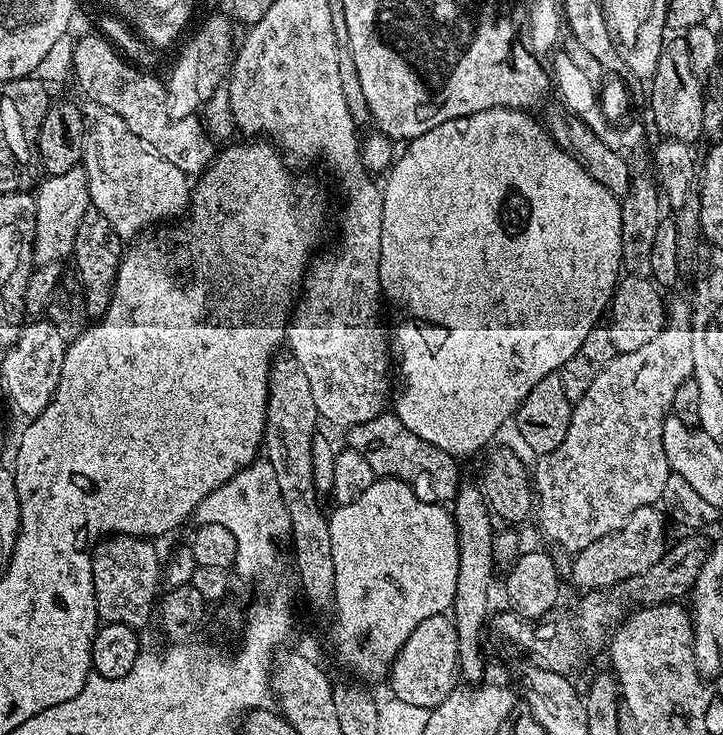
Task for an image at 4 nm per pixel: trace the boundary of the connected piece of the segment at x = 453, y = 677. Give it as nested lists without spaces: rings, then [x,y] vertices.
[[[441,614],[434,618],[426,618],[426,622],[418,622],[406,638],[406,642],[396,655],[396,661],[390,665],[386,684],[392,687],[391,695],[403,702],[410,702],[415,706],[434,709],[458,687],[458,673],[460,670],[460,659],[458,658],[458,634],[455,623],[447,615]]]

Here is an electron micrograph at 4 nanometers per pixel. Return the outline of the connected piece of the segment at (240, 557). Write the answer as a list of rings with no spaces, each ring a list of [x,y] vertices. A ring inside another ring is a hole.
[[[257,458],[245,466],[234,478],[230,478],[218,490],[214,490],[202,502],[198,502],[194,513],[197,525],[217,524],[226,526],[234,534],[236,562],[234,572],[252,580],[268,572],[276,564],[276,540],[290,533],[290,518],[282,502],[282,490],[278,490],[278,478],[274,466],[263,458]]]

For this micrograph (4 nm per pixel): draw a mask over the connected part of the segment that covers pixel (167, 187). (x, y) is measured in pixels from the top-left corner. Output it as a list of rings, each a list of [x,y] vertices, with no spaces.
[[[91,102],[85,103],[82,111],[85,123],[82,167],[88,179],[88,198],[91,207],[97,208],[114,226],[121,241],[131,241],[161,222],[183,217],[192,199],[188,175],[178,170],[174,162],[166,162],[118,114]]]

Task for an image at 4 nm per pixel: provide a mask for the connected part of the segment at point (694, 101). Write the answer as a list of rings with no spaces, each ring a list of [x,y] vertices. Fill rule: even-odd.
[[[680,38],[665,43],[660,51],[656,72],[652,75],[652,120],[661,133],[661,137],[678,142],[695,145],[704,131],[704,97],[706,88],[703,88],[701,77],[694,74],[694,66],[690,62],[690,50],[687,39]]]

